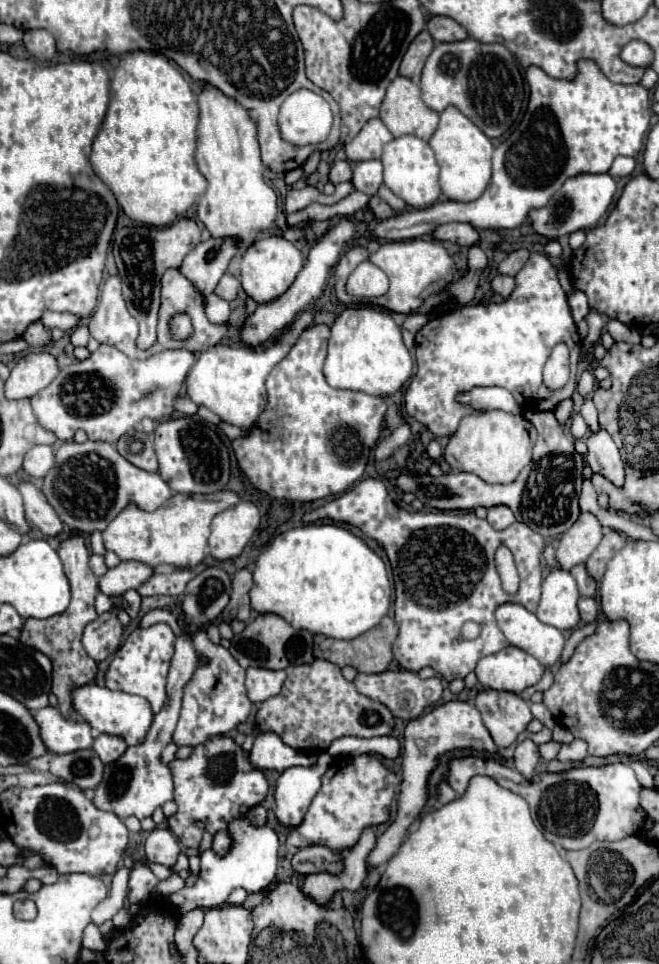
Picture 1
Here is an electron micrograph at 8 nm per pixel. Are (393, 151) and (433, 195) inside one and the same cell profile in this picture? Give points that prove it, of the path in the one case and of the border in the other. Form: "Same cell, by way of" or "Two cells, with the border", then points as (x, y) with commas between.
Same cell, by way of (396, 162), (409, 176)

